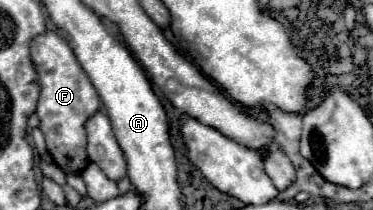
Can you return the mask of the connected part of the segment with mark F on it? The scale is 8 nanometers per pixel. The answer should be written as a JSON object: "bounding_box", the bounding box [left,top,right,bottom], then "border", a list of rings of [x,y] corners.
{"bounding_box":[31,32,101,174],"border":[[[45,32],[43,36],[37,36],[31,42],[31,58],[35,64],[35,70],[39,74],[39,84],[41,84],[41,96],[37,102],[37,116],[41,120],[41,132],[47,142],[47,150],[53,156],[53,162],[67,174],[75,172],[81,174],[83,168],[87,166],[87,138],[83,132],[83,124],[87,116],[95,114],[101,108],[101,100],[79,66],[73,50],[69,44],[55,32]]]}

